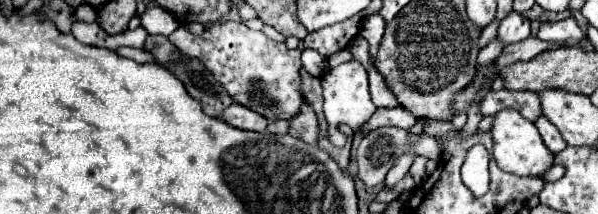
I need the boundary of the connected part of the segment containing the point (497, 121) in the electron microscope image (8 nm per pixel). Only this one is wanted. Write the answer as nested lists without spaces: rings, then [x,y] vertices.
[[[501,109],[499,113],[493,115],[491,137],[493,137],[493,147],[495,147],[495,153],[493,153],[495,161],[503,171],[509,171],[515,175],[543,177],[543,173],[553,163],[553,153],[543,145],[543,139],[539,135],[537,127],[515,109]]]

